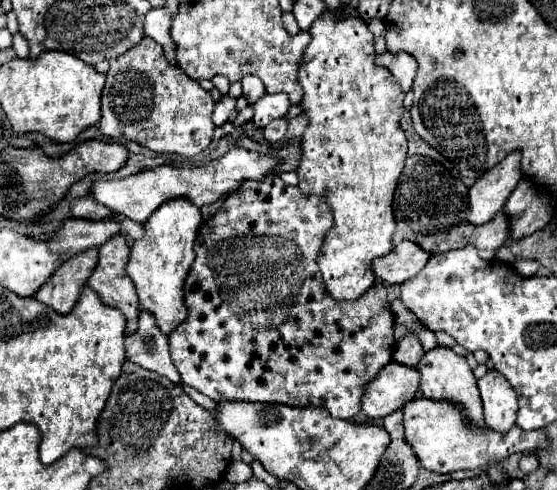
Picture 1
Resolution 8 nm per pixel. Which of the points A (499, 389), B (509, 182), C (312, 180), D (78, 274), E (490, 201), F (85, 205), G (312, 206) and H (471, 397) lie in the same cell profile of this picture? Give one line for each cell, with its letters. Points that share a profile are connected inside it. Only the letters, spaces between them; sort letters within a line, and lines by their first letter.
A
B E
C
D
F
G
H

